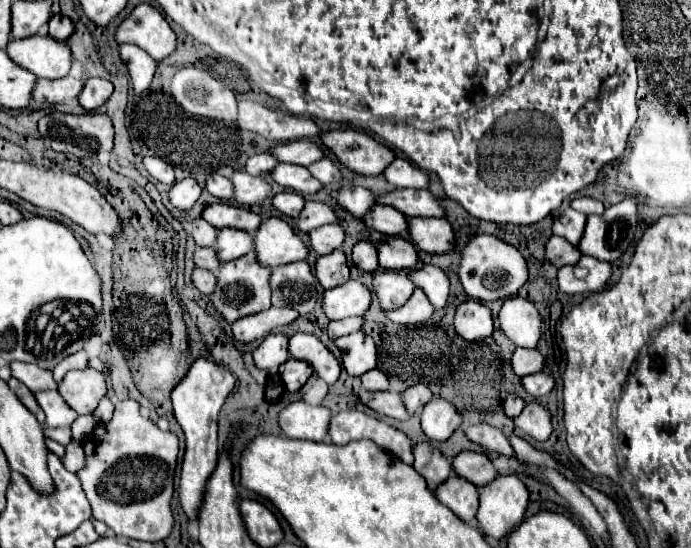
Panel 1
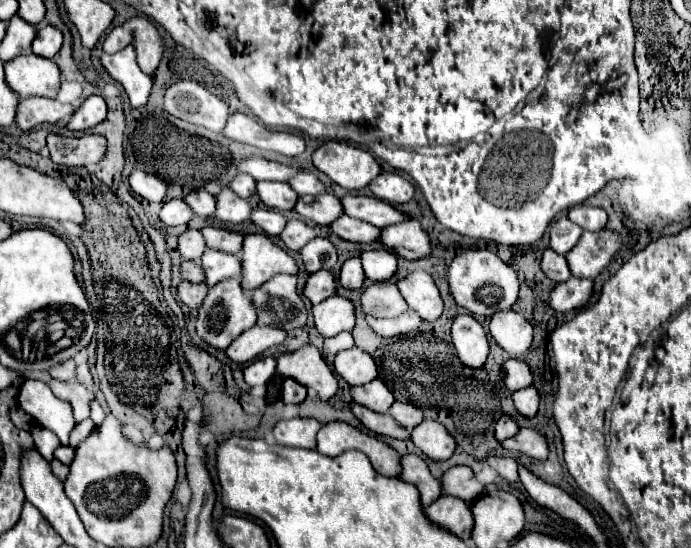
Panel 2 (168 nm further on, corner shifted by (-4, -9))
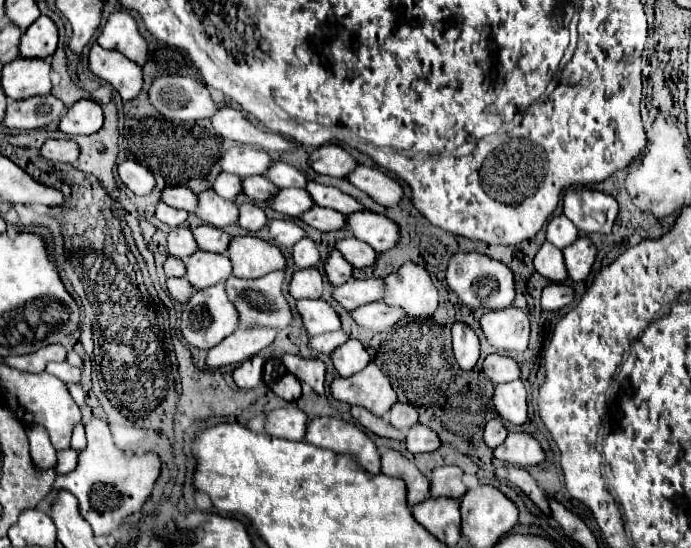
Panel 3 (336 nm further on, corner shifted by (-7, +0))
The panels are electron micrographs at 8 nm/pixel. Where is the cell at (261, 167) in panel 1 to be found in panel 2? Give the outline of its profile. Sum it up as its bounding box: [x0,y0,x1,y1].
[230,174,256,198]

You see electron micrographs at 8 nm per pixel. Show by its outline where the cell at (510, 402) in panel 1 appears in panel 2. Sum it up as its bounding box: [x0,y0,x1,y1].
[496,414,518,442]

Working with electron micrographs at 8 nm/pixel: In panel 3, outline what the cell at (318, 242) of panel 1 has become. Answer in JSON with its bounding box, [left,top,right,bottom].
[291,237,319,269]

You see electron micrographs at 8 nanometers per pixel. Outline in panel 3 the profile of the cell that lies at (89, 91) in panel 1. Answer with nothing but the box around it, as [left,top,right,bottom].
[59,99,103,135]

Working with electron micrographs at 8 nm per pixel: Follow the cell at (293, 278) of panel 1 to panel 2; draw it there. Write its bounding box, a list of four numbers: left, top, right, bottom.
[252,274,308,332]

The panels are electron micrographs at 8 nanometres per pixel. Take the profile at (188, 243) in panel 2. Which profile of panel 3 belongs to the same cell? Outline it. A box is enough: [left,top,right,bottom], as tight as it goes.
[167,227,197,259]

